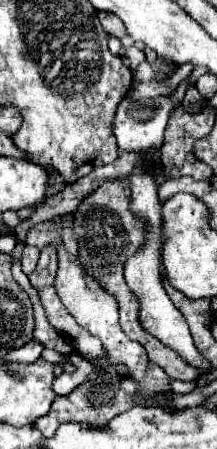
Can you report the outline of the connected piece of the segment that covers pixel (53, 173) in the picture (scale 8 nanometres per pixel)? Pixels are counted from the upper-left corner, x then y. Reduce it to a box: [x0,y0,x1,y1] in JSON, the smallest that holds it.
[46,166,66,198]

